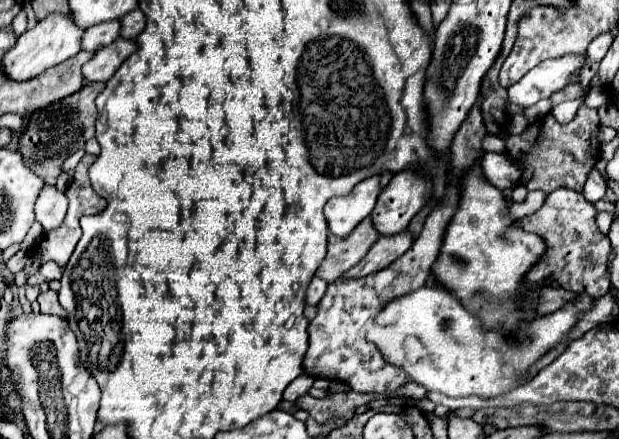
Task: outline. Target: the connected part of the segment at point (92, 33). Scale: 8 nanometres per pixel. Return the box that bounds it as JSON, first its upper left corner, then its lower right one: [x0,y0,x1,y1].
[82,21,120,51]

